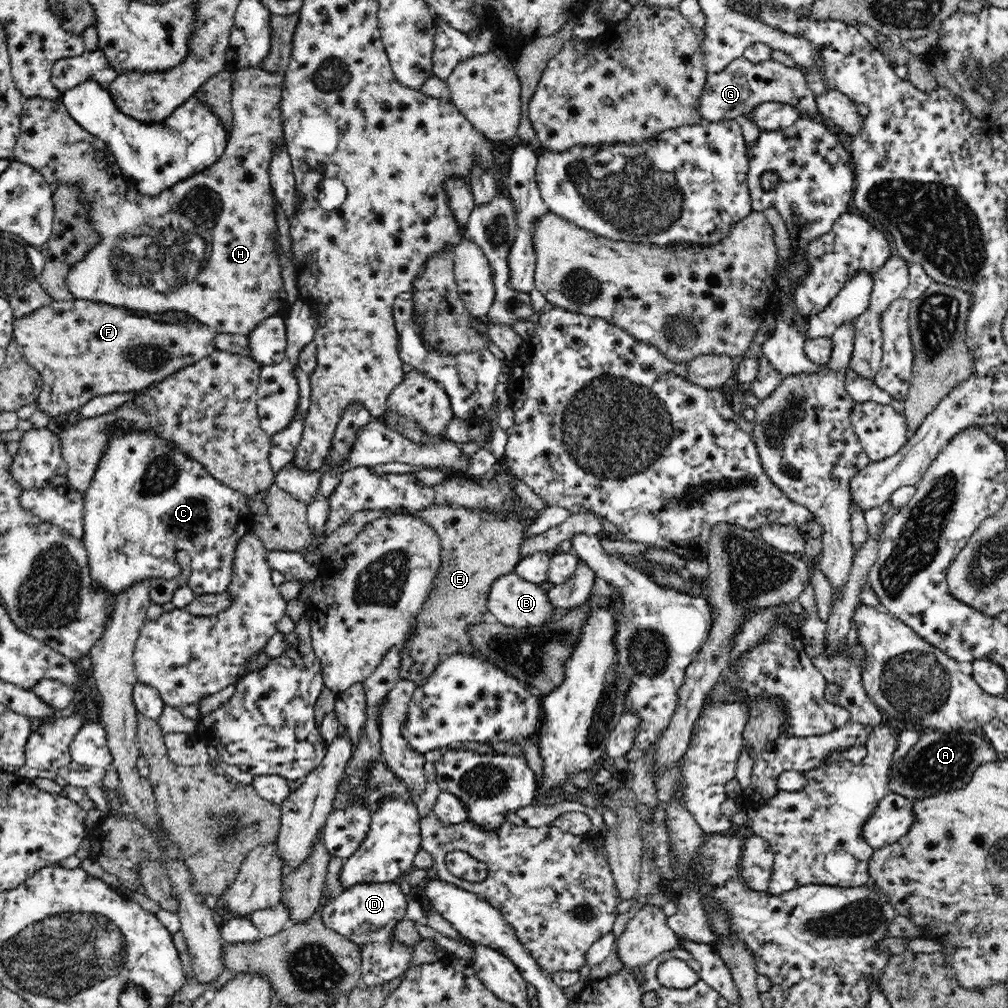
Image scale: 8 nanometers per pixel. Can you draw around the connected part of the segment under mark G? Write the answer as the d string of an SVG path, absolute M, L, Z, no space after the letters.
M740 56L732 60L722 72L708 72L698 113L704 121L718 122L736 119L763 102L776 101L796 107L802 116L820 116L815 94L808 88L805 76L806 70L798 66L784 65L774 60L752 64L747 58Z

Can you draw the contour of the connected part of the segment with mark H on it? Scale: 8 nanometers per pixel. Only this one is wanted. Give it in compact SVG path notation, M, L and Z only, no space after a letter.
M239 65L238 69L231 75L231 94L230 104L232 112L232 132L229 132L228 142L225 151L218 161L207 170L196 174L195 176L186 178L183 182L178 182L167 190L160 192L158 195L142 195L138 188L126 179L120 167L116 163L115 156L110 147L102 139L86 132L80 126L61 99L56 101L52 99L44 99L42 97L24 98L24 106L21 114L21 133L14 146L14 154L12 158L16 162L22 162L23 165L30 166L47 182L52 188L62 185L78 186L80 194L80 202L86 203L88 214L85 216L90 229L100 242L96 246L92 246L82 259L72 263L70 270L66 274L67 292L78 300L88 302L98 302L103 305L110 305L122 309L132 308L132 310L142 310L142 312L158 312L158 310L173 309L188 312L190 316L199 320L203 325L209 326L218 334L245 334L248 335L263 319L267 316L283 314L284 306L287 302L288 294L284 287L282 279L282 266L276 253L276 244L278 241L278 224L276 222L276 206L275 196L269 178L269 168L272 161L272 150L276 146L283 145L282 138L282 118L279 116L279 90L282 87L282 73L270 73L260 68L246 68Z

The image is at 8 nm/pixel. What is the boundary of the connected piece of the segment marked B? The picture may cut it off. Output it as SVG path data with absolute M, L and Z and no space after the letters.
M515 572L497 578L493 582L487 600L487 610L496 616L498 622L519 629L550 624L554 609L548 593L540 587L540 584L526 582L526 579L520 578Z

